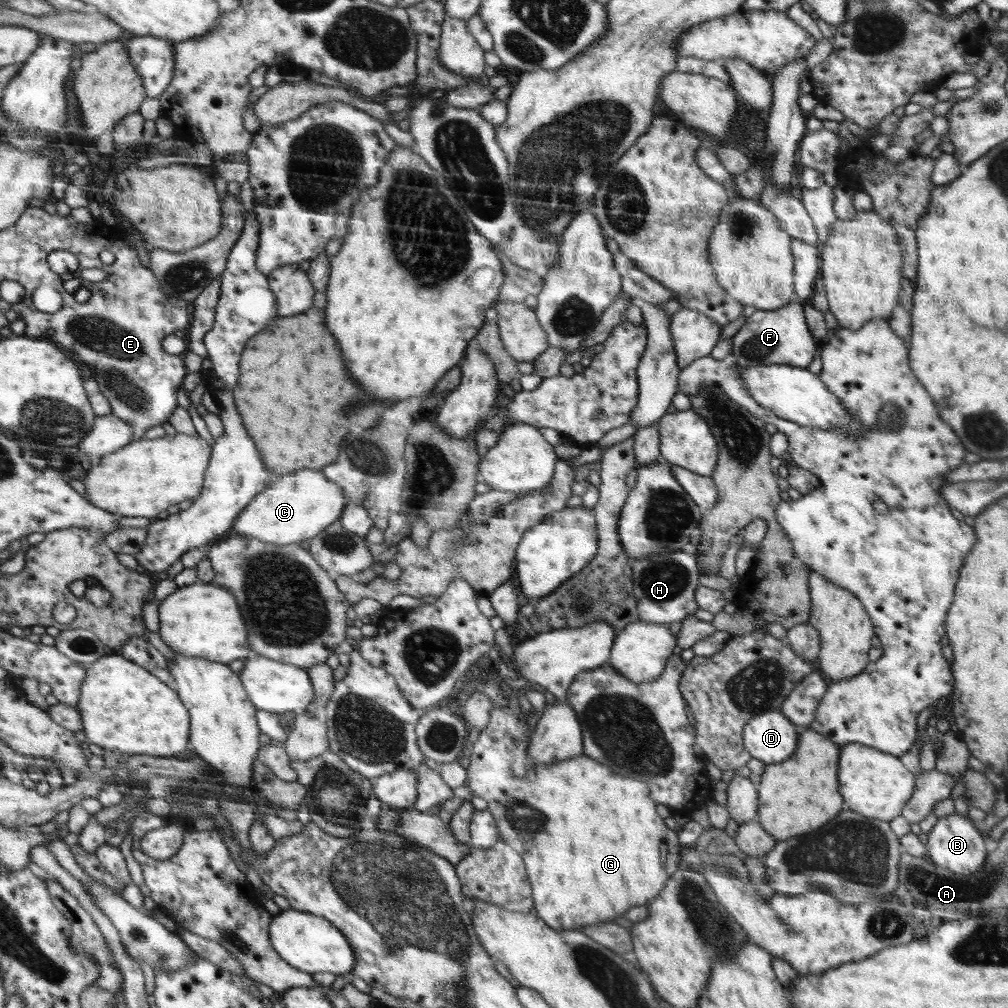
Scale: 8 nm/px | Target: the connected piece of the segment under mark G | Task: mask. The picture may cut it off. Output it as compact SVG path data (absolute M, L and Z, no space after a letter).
M515 692L509 697L510 703L507 708L493 708L486 725L486 728L480 732L478 741L470 745L472 754L470 754L470 765L467 769L468 786L465 794L471 796L480 796L485 798L487 809L491 812L497 824L497 829L501 839L510 845L525 861L526 872L528 873L531 884L531 893L533 898L533 908L536 909L537 916L545 921L550 928L557 930L578 930L589 924L598 924L602 922L613 922L618 916L623 916L626 911L633 907L648 905L664 890L665 884L672 878L678 868L678 852L680 844L676 838L676 832L670 830L664 824L664 818L658 816L654 801L650 798L650 785L642 780L632 780L628 776L616 774L610 770L609 766L604 766L601 762L594 760L588 755L582 754L580 757L566 761L550 763L550 765L534 765L530 761L528 748L530 747L530 738L532 732L528 732L527 716L523 716L519 709L519 698Z

